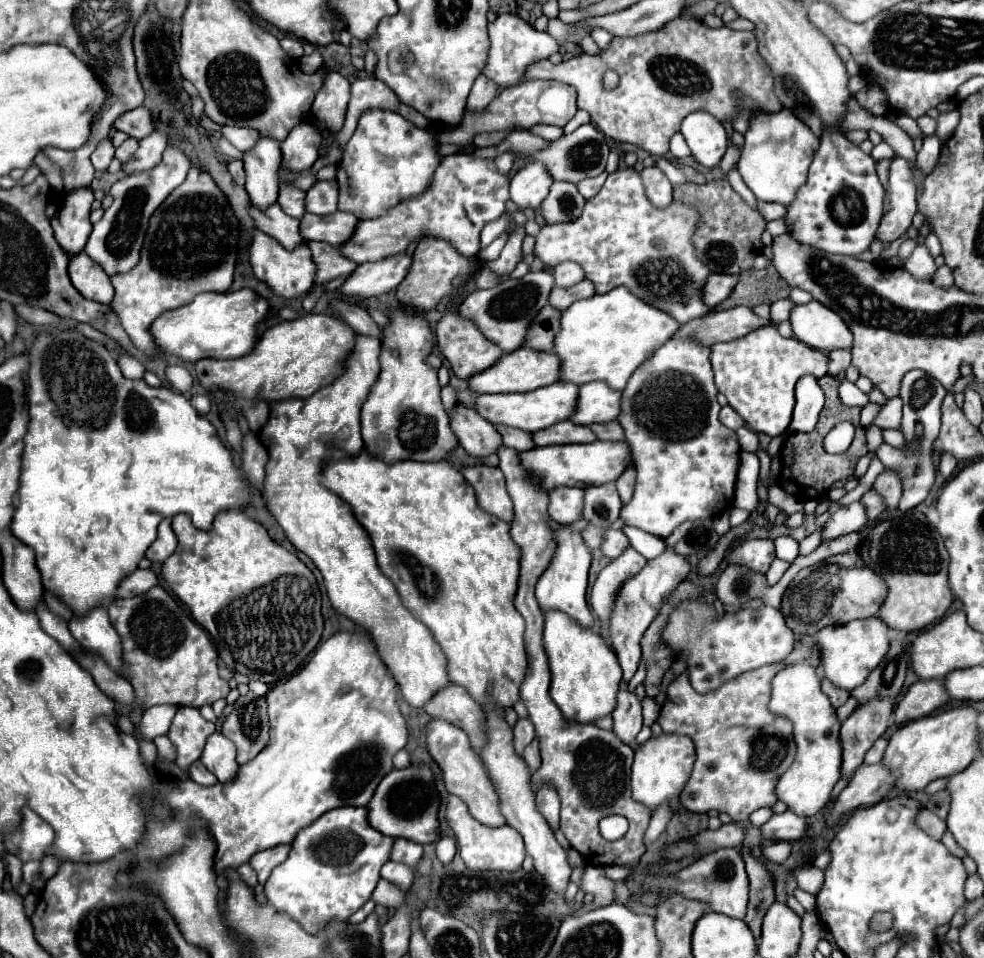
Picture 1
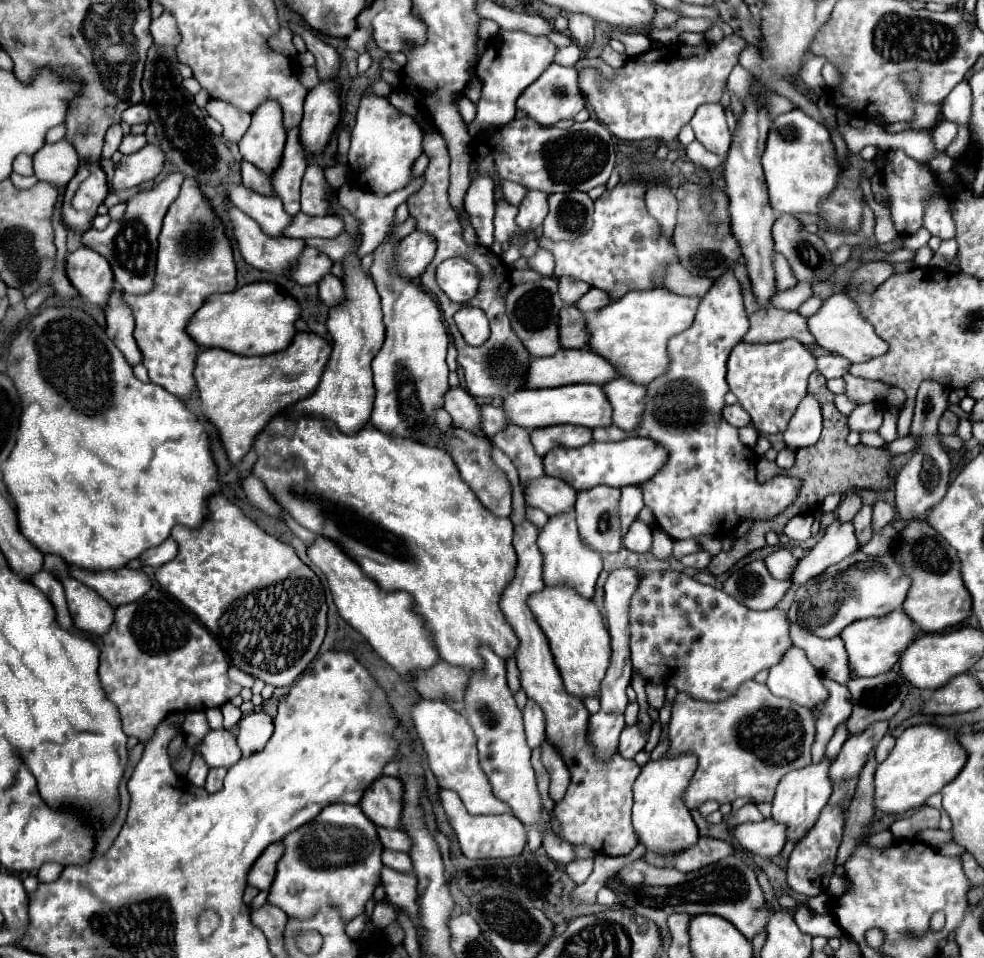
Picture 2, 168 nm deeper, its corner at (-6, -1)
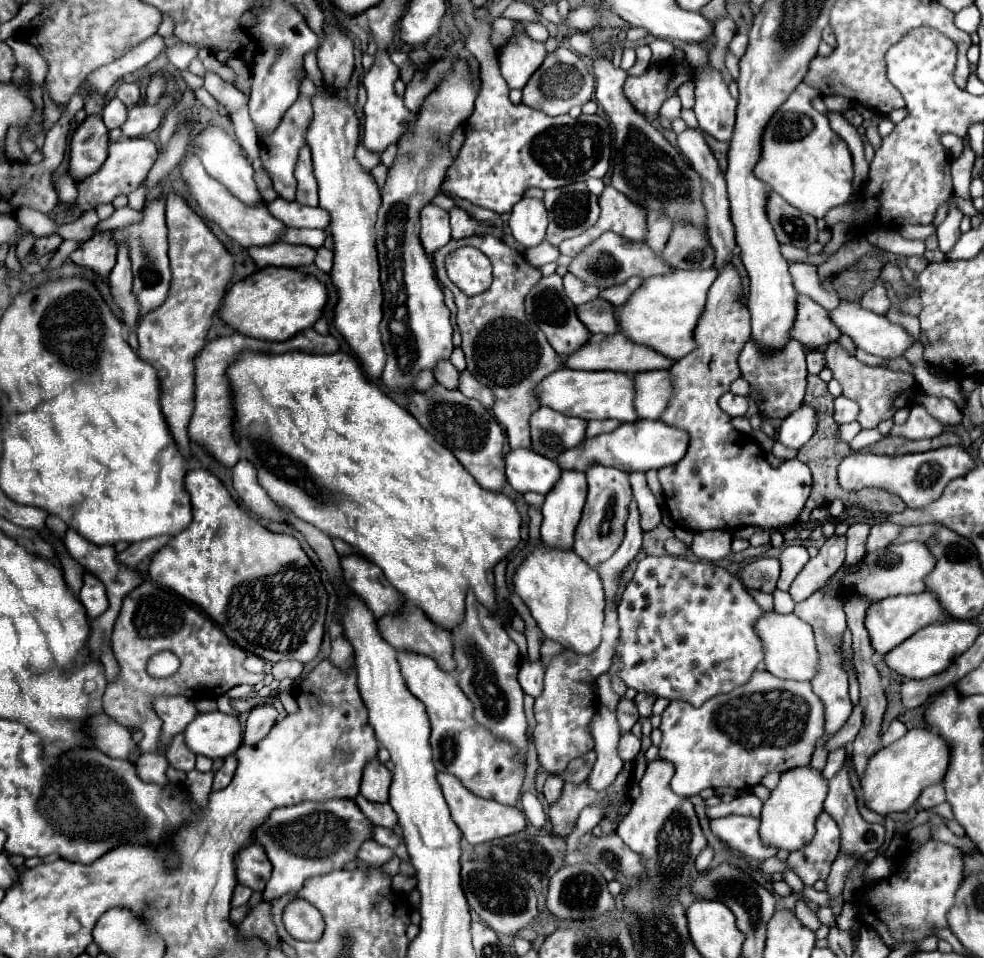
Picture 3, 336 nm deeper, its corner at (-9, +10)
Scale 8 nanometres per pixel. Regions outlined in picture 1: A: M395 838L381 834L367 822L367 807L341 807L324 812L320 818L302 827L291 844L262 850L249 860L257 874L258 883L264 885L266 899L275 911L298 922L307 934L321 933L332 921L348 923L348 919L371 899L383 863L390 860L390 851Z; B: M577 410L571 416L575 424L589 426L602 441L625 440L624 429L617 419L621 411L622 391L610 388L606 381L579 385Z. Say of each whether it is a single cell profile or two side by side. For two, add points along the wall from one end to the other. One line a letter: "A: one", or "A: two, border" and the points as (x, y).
A: two, border (290, 844), (286, 857), (270, 872), (264, 884)
B: two, border (616, 420), (613, 419), (603, 423), (594, 422), (589, 427)

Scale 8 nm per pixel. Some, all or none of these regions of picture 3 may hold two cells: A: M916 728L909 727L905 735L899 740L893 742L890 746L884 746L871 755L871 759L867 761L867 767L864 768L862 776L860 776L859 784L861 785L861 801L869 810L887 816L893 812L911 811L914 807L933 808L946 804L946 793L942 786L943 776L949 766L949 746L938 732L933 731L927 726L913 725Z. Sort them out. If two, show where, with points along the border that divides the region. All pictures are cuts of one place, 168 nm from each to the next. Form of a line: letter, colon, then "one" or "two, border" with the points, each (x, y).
A: two, border (941, 783), (927, 785), (920, 792), (916, 801), (917, 805)

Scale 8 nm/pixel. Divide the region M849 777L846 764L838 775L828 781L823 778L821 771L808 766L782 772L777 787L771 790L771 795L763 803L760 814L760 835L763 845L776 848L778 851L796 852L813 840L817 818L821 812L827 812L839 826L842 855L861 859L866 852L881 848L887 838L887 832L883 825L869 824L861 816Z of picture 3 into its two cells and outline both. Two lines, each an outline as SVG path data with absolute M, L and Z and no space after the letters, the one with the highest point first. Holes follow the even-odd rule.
M843 765L843 769L835 775L834 778L828 780L828 794L825 797L824 812L835 820L840 829L840 853L842 855L854 856L855 859L861 859L866 852L873 849L879 849L883 846L887 832L881 824L869 824L861 816L856 801L855 792L851 785L851 778L848 773L848 766Z
M808 766L791 768L782 772L776 788L763 803L760 814L760 835L763 845L776 848L778 851L796 852L809 844L816 834L816 821L824 812L825 797L828 794L828 781L821 771Z

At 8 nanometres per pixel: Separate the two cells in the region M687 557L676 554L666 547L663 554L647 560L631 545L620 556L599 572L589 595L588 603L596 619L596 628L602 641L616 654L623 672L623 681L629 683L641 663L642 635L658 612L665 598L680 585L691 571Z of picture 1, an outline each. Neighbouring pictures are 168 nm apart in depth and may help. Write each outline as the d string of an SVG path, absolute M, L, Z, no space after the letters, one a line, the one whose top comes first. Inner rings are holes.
M630 545L620 556L611 559L608 565L599 572L593 584L588 603L595 615L599 637L608 647L611 647L609 623L619 591L622 585L638 574L645 564L646 558Z
M666 547L663 554L653 560L647 560L642 570L634 577L629 578L625 585L622 585L615 602L608 633L611 649L616 654L623 672L623 681L629 683L629 680L638 671L642 657L642 635L650 627L654 618L657 618L665 598L676 586L680 585L680 582L687 579L686 577L691 571L690 567L691 564L687 561L687 557L682 557Z

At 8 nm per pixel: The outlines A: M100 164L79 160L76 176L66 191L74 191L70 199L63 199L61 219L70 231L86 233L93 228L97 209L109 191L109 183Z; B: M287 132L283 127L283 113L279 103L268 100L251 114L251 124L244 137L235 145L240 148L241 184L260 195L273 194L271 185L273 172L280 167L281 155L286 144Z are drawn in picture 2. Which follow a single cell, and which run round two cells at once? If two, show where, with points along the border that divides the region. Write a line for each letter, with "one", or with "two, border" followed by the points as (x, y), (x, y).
A: one
B: two, border (240, 160), (245, 159), (251, 162), (271, 179)

